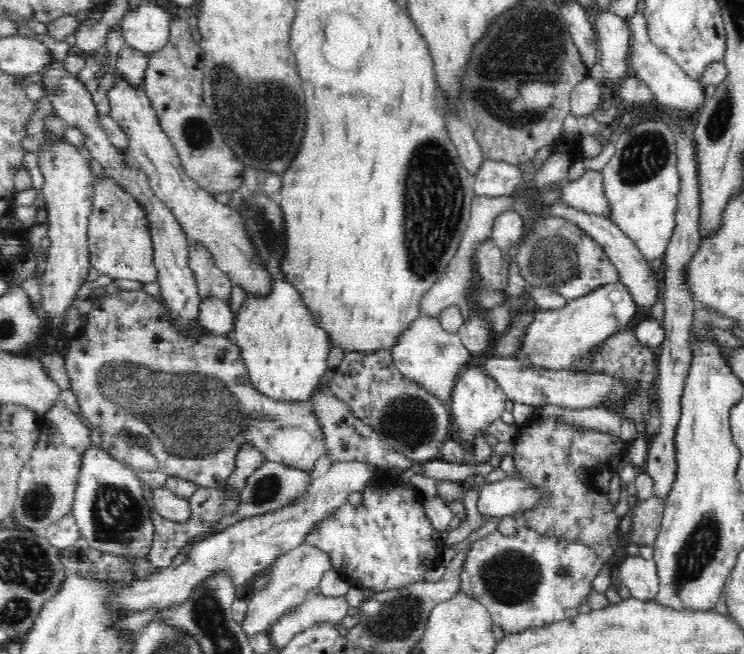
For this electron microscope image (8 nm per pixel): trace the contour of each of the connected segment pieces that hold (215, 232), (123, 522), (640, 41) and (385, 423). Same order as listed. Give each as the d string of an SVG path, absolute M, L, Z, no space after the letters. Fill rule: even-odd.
M115 71L115 80L112 88L106 92L110 105L109 116L111 116L118 126L128 135L129 150L126 155L138 165L139 169L147 174L150 186L155 195L174 213L176 220L181 224L181 228L186 233L188 240L198 241L209 250L216 266L229 276L229 281L233 285L239 284L247 292L247 296L266 296L271 292L271 274L264 270L259 257L256 254L255 246L252 245L248 233L244 230L243 218L236 208L218 202L214 195L203 188L200 188L183 169L181 160L174 149L172 142L159 125L159 120L151 100L147 95L144 85L132 85L130 81Z
M95 445L84 451L70 514L91 548L119 558L149 555L154 544L152 511L151 500L145 499L143 482L134 469Z
M642 10L629 21L631 33L630 54L628 54L630 74L640 82L644 82L652 91L652 96L662 106L676 108L684 113L697 113L704 104L704 86L699 82L692 81L676 62L665 52L660 51L651 41L647 34L647 22Z
M378 350L376 354L348 354L348 351L345 351L343 360L334 369L327 386L332 394L352 409L354 417L377 431L397 453L416 463L441 460L441 447L451 437L451 413L438 397L430 394L417 382L406 378L396 368L388 350Z

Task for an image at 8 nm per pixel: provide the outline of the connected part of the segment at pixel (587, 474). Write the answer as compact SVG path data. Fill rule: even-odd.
M531 417L516 427L518 438L513 443L512 476L546 492L546 497L535 509L523 512L526 527L540 534L567 539L568 542L583 543L591 547L603 562L610 563L615 551L608 536L619 528L621 519L616 516L606 494L600 493L593 484L598 474L594 472L600 464L602 466L598 470L605 470L609 460L621 453L626 441L596 429L578 428L565 419L561 420L561 417Z

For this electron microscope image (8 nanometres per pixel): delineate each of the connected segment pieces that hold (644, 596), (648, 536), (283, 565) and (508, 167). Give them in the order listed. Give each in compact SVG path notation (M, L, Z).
M628 556L617 569L619 584L628 588L632 597L641 601L656 598L659 593L659 576L653 559Z
M652 496L647 500L638 500L632 508L632 528L630 540L638 547L655 545L657 534L661 530L661 519L664 518L666 498Z
M305 545L284 554L270 568L270 580L256 592L246 597L246 616L242 630L250 637L264 631L270 631L272 626L284 614L298 608L310 595L316 592L324 572L332 569L329 555L318 548Z
M485 159L473 175L473 190L478 196L512 197L520 187L522 174L518 165L498 159Z

